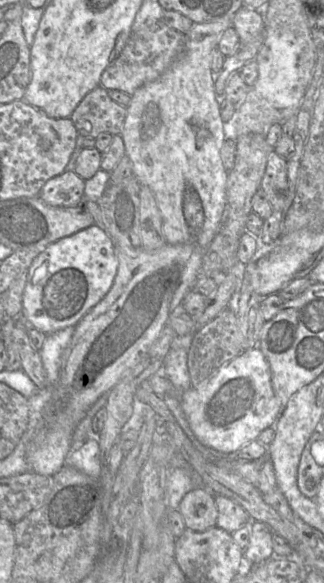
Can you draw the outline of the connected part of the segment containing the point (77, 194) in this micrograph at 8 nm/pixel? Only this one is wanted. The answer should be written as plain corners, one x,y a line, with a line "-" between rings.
63,172
48,180
39,192
46,204
53,207
77,207
83,206
85,180
75,172

